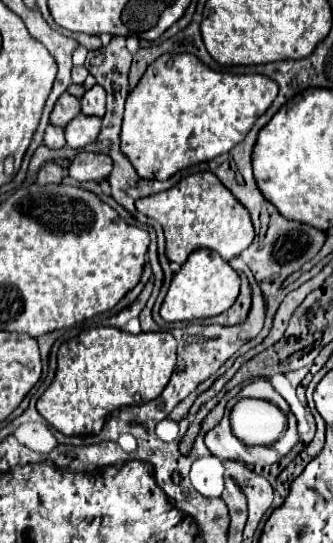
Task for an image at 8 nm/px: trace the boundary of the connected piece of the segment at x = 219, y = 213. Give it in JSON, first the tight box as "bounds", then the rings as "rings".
{"bounds":[136,171,256,265],"rings":[[[210,171],[192,173],[168,191],[138,199],[136,209],[162,225],[166,235],[166,257],[178,265],[182,265],[196,249],[218,251],[230,261],[238,257],[256,235],[248,209]]]}

